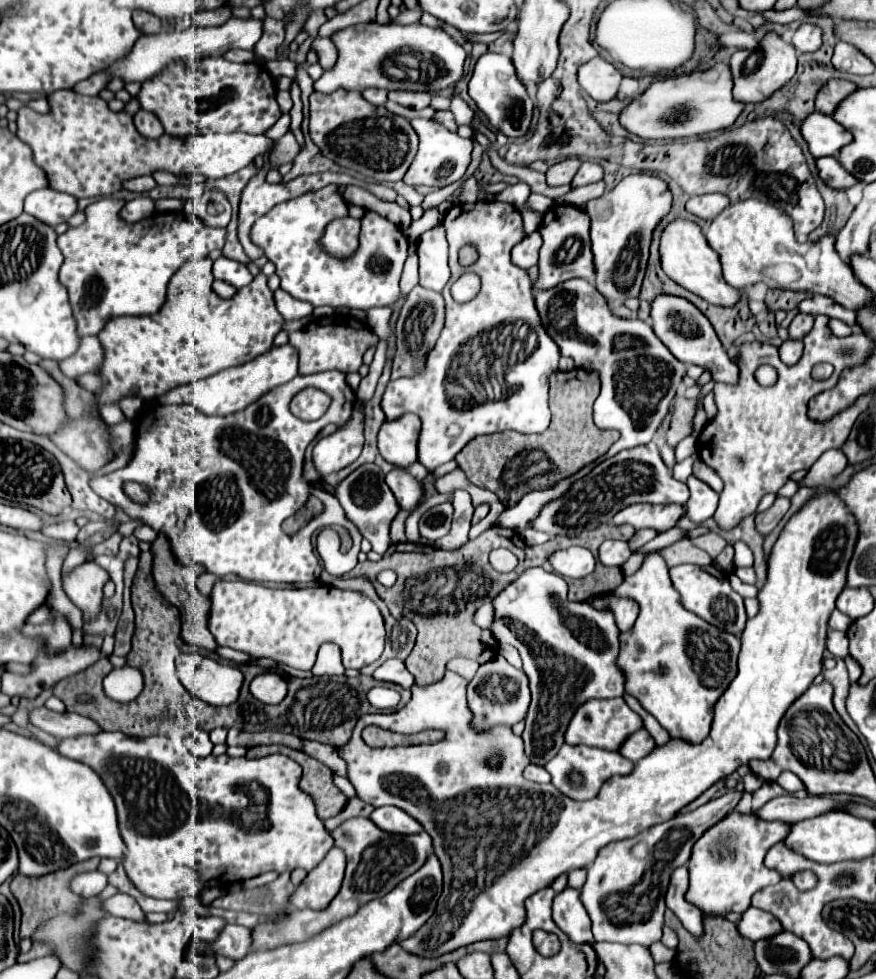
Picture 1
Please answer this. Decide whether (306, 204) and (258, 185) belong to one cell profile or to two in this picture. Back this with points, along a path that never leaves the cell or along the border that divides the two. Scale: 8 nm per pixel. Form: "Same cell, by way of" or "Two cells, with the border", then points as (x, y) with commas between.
Two cells, with the border (252, 225), (255, 219), (266, 214), (276, 204), (297, 198), (311, 191), (320, 190), (320, 188), (328, 184), (337, 184), (338, 186)

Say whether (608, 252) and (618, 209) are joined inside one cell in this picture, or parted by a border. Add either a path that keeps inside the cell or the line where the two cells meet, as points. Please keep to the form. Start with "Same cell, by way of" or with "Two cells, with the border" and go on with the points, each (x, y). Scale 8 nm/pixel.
Same cell, by way of (608, 242), (610, 233)

